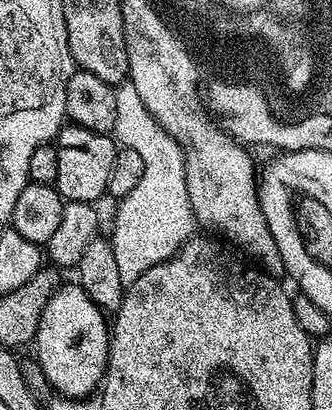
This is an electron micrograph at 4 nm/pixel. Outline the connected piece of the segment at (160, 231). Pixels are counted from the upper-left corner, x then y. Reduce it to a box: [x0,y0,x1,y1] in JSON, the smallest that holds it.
[109,80,197,284]

